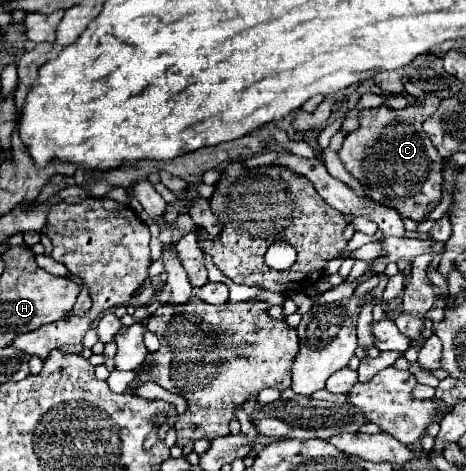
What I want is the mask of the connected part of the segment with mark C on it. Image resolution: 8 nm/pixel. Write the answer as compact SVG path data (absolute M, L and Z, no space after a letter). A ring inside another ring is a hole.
M427 94L425 100L407 104L403 110L393 110L389 106L363 108L359 112L361 126L345 136L343 148L339 150L343 166L363 184L369 198L381 202L383 206L395 208L399 214L415 222L423 220L429 204L441 198L443 158L421 128L423 120L429 118L437 108L439 98L433 94Z

